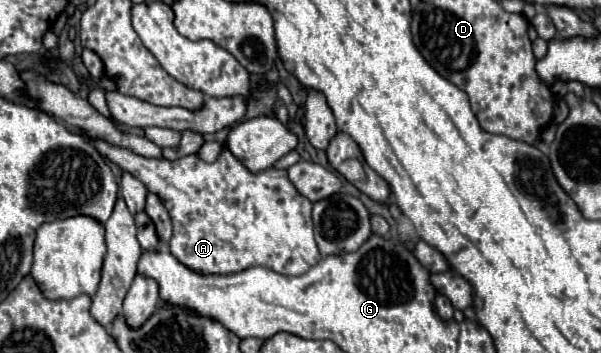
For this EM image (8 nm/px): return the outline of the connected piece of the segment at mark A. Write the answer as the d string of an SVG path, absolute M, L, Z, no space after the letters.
M93 141L103 157L109 157L121 169L137 175L149 191L161 197L165 209L173 221L173 235L169 239L169 251L189 269L203 275L229 275L249 267L269 267L281 275L303 275L321 261L319 247L313 235L311 201L303 197L289 181L285 169L269 167L265 171L249 171L227 147L213 163L205 163L199 155L187 155L175 161L147 159L131 153L129 149L113 147L105 141Z

